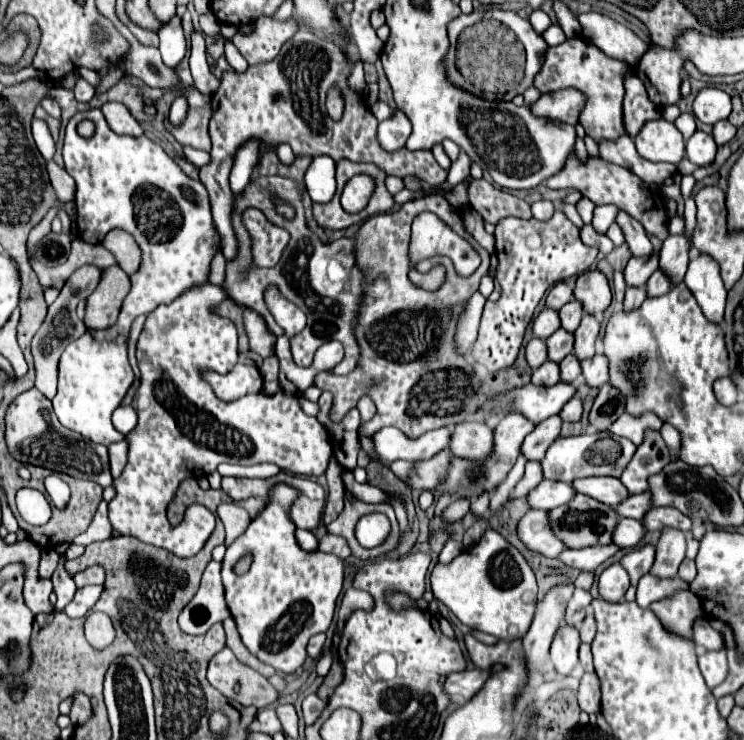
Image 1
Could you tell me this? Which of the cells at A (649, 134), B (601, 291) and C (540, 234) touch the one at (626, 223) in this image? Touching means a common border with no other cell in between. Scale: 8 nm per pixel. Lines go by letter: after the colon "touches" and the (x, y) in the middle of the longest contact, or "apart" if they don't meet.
A: apart
B: apart
C: apart

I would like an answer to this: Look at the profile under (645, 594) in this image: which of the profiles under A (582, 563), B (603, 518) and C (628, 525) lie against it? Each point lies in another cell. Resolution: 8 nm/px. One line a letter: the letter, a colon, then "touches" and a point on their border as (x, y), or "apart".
A: apart
B: apart
C: apart

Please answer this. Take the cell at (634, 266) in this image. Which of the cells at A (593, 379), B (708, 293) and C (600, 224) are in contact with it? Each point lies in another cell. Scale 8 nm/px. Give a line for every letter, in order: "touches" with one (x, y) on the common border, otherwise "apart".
A: apart
B: apart
C: apart

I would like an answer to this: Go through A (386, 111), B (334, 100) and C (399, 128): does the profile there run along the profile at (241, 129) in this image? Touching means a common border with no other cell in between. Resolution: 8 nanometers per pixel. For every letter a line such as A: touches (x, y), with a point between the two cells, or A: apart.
A: touches (374, 115)
B: touches (340, 116)
C: touches (380, 146)

